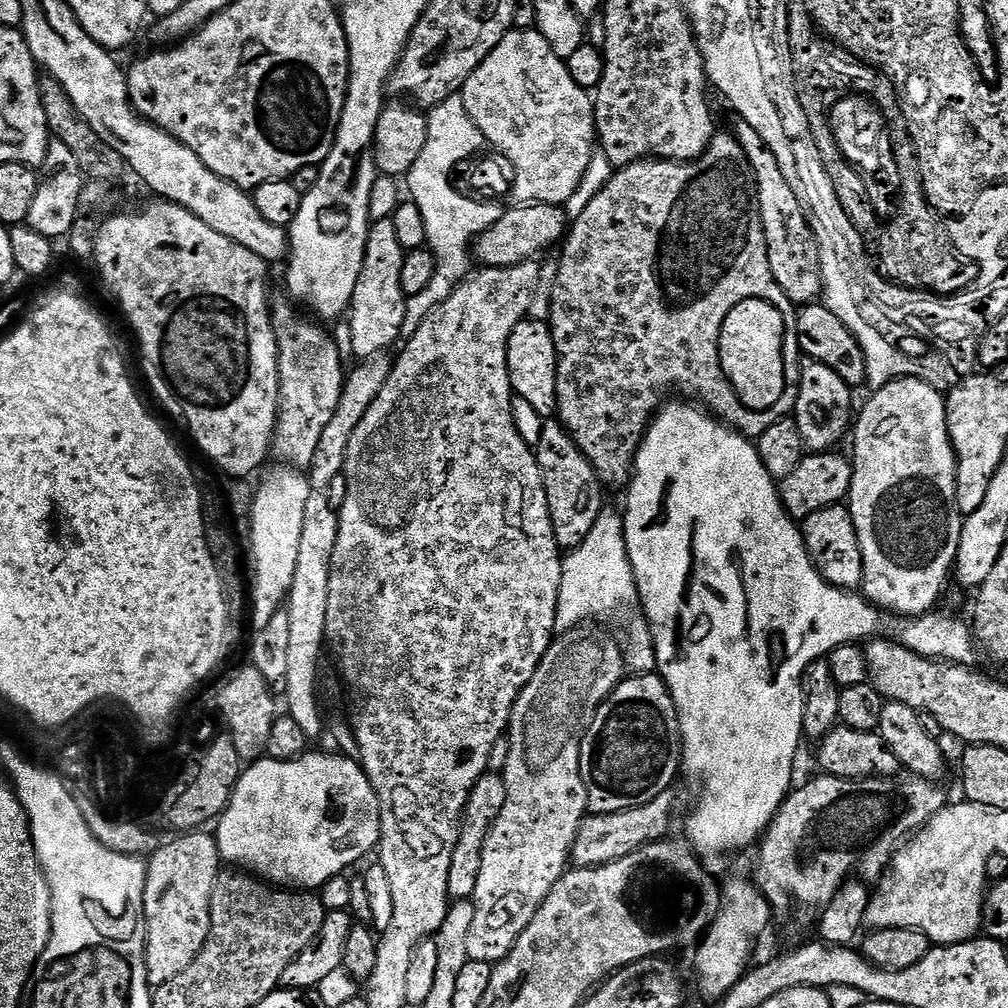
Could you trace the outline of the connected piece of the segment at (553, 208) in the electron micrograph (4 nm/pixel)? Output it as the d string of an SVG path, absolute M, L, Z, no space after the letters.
M529 204L512 206L474 241L474 256L481 265L490 268L513 268L536 258L539 252L547 250L551 244L559 245L566 236L566 212L554 204Z

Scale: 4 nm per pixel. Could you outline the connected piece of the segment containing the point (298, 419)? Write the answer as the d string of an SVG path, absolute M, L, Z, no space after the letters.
M273 299L270 304L272 325L278 342L278 374L280 375L280 411L276 414L276 432L272 435L271 455L273 457L280 455L281 465L307 470L314 462L314 450L318 450L322 430L326 430L330 418L334 418L334 410L338 410L338 398L342 398L346 367L344 368L344 360L340 357L340 348L336 345L335 338L326 329L319 328L324 326L311 319L304 320L305 313L291 299L283 299Z

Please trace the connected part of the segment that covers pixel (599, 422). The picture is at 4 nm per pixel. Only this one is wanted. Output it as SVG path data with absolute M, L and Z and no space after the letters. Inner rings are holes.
M717 134L713 136L710 146L700 155L699 160L675 160L647 159L639 160L637 164L627 164L624 168L613 171L612 180L602 186L602 190L594 197L594 202L578 214L578 218L571 221L570 231L563 241L560 252L560 265L556 268L556 281L552 284L552 305L548 308L547 323L552 329L554 346L558 354L558 390L556 391L556 411L558 419L564 425L565 430L574 438L578 450L594 466L601 485L609 489L623 489L631 481L634 475L636 452L644 440L644 434L652 422L653 415L660 411L665 403L667 392L681 392L681 397L703 406L711 415L715 416L722 424L736 429L742 436L755 438L766 434L774 422L778 422L783 416L792 416L796 411L796 399L798 398L798 382L800 381L800 365L802 353L798 342L798 322L794 305L786 294L782 294L782 286L774 282L774 274L770 270L770 258L766 250L766 238L760 221L760 211L756 205L756 179L752 177L752 167L748 165L746 154L742 146L736 141L735 135ZM747 299L762 299L773 304L784 313L786 351L784 354L785 368L785 393L774 406L768 410L748 409L739 400L735 392L735 386L728 381L727 374L723 372L719 358L719 334L722 330L726 316L730 314L740 302Z

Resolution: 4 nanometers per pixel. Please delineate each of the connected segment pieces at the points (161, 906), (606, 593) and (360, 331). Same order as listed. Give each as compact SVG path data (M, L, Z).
M197 830L177 835L176 840L164 842L147 861L148 877L144 887L144 965L148 982L153 989L162 987L170 978L178 978L202 950L210 934L210 902L216 885L216 877L222 871L220 851L215 835L208 830Z
M619 511L600 512L594 530L586 534L582 546L571 549L563 557L563 562L562 586L556 607L557 633L563 634L572 628L599 621L596 620L599 616L612 616L619 608L637 599L636 579L626 550L624 517Z
M378 220L369 227L362 274L358 274L358 286L354 286L350 315L347 317L348 332L352 335L352 352L360 360L387 353L388 347L401 339L402 322L408 309L402 290L402 262L405 255L406 250L402 242L398 242L392 220Z

